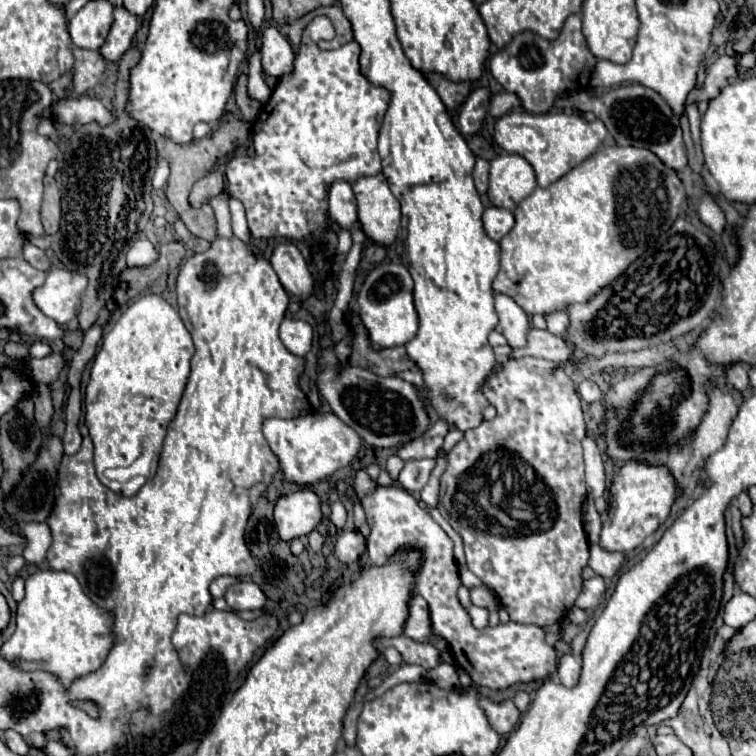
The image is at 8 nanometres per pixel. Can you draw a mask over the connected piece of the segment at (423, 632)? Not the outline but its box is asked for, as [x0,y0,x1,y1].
[404,594,432,642]

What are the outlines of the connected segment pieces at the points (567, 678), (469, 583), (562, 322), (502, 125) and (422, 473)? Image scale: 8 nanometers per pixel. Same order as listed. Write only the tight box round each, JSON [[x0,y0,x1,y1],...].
[[558,654,580,686],[460,568,482,590],[544,310,570,334],[494,112,606,186],[398,460,436,494]]

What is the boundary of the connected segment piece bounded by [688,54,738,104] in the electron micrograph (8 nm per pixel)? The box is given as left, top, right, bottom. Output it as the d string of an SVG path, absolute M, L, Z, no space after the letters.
M728 54L720 56L714 64L708 66L704 88L702 90L694 88L692 94L688 96L688 104L716 98L728 84L734 82L736 76L738 76L738 60L734 56L728 56Z

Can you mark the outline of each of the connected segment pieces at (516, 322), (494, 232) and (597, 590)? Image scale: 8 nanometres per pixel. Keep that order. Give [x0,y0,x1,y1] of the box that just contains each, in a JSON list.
[[496,294,530,348],[482,206,514,242],[574,576,604,610]]

